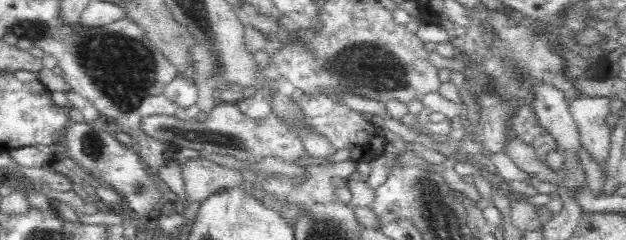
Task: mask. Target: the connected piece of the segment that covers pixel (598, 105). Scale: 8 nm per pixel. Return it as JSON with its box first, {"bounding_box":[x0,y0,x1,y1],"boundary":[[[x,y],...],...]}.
{"bounding_box":[570,97,610,178],"boundary":[[[591,97],[578,99],[570,104],[571,113],[577,121],[584,150],[600,166],[602,176],[608,178],[608,156],[610,156],[610,128],[606,125],[609,114],[608,97]]]}

